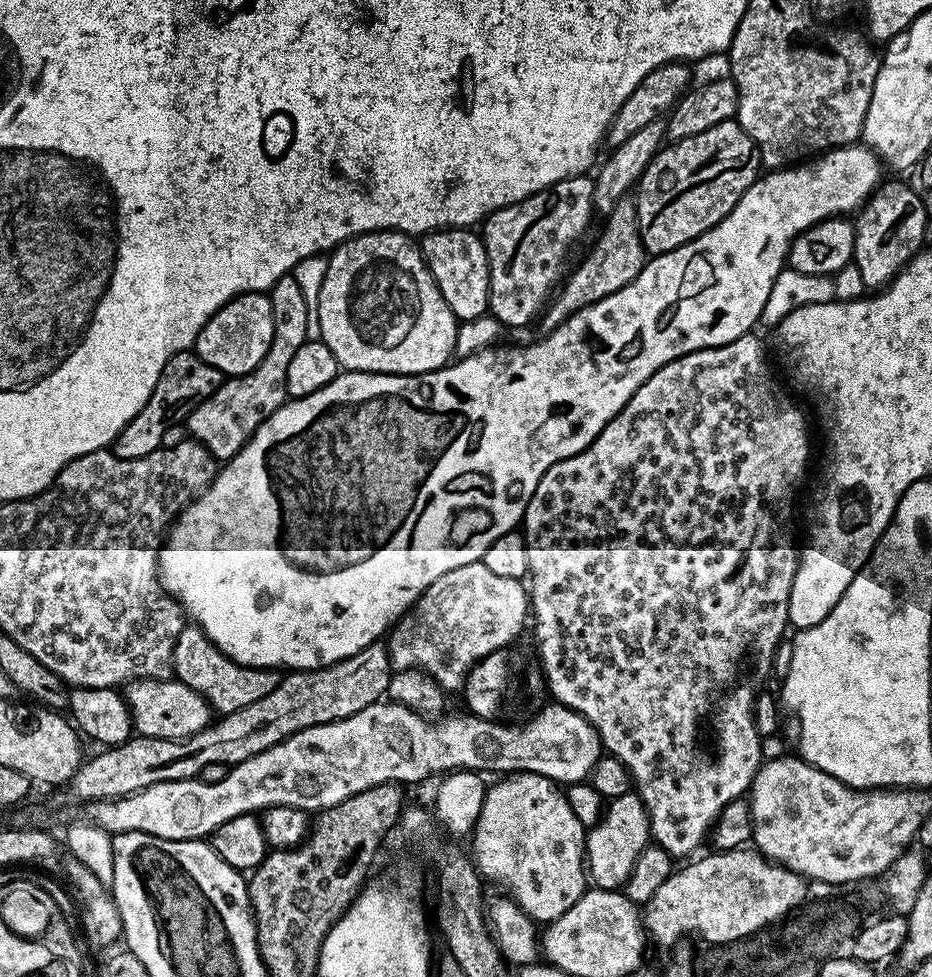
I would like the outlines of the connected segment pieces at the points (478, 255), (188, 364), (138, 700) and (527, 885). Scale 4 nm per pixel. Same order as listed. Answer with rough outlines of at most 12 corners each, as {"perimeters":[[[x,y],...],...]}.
{"perimeters":[[[468,228],[425,232],[426,266],[457,321],[489,311],[490,266]],[[195,351],[174,354],[142,410],[110,445],[146,458],[226,377]],[[178,679],[133,680],[122,695],[139,735],[185,740],[213,723]],[[536,773],[484,793],[470,859],[537,922],[586,891],[586,827]]]}

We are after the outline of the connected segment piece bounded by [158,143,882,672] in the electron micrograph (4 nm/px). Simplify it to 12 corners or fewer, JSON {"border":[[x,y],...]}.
{"border":[[855,143],[525,348],[285,400],[160,584],[243,668],[377,643],[659,368],[760,324]]}

